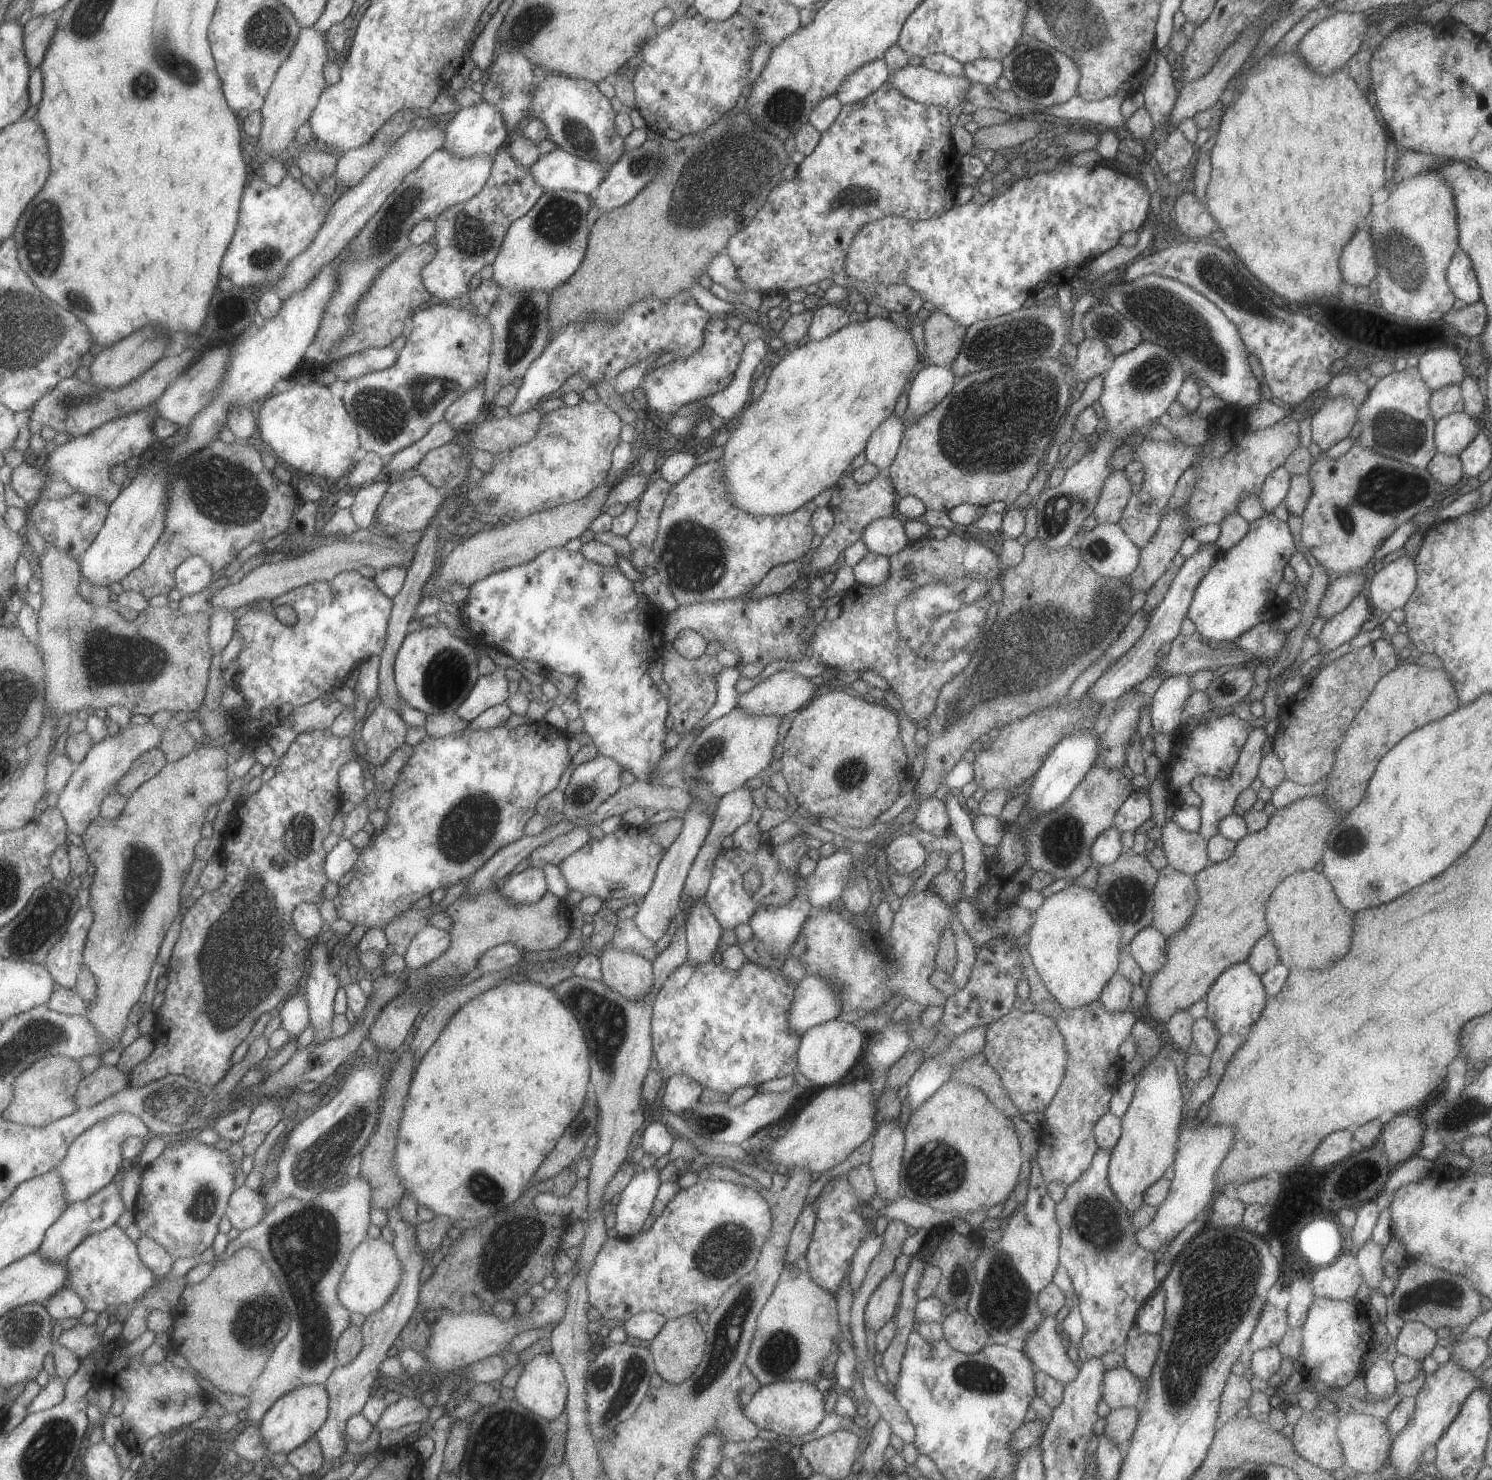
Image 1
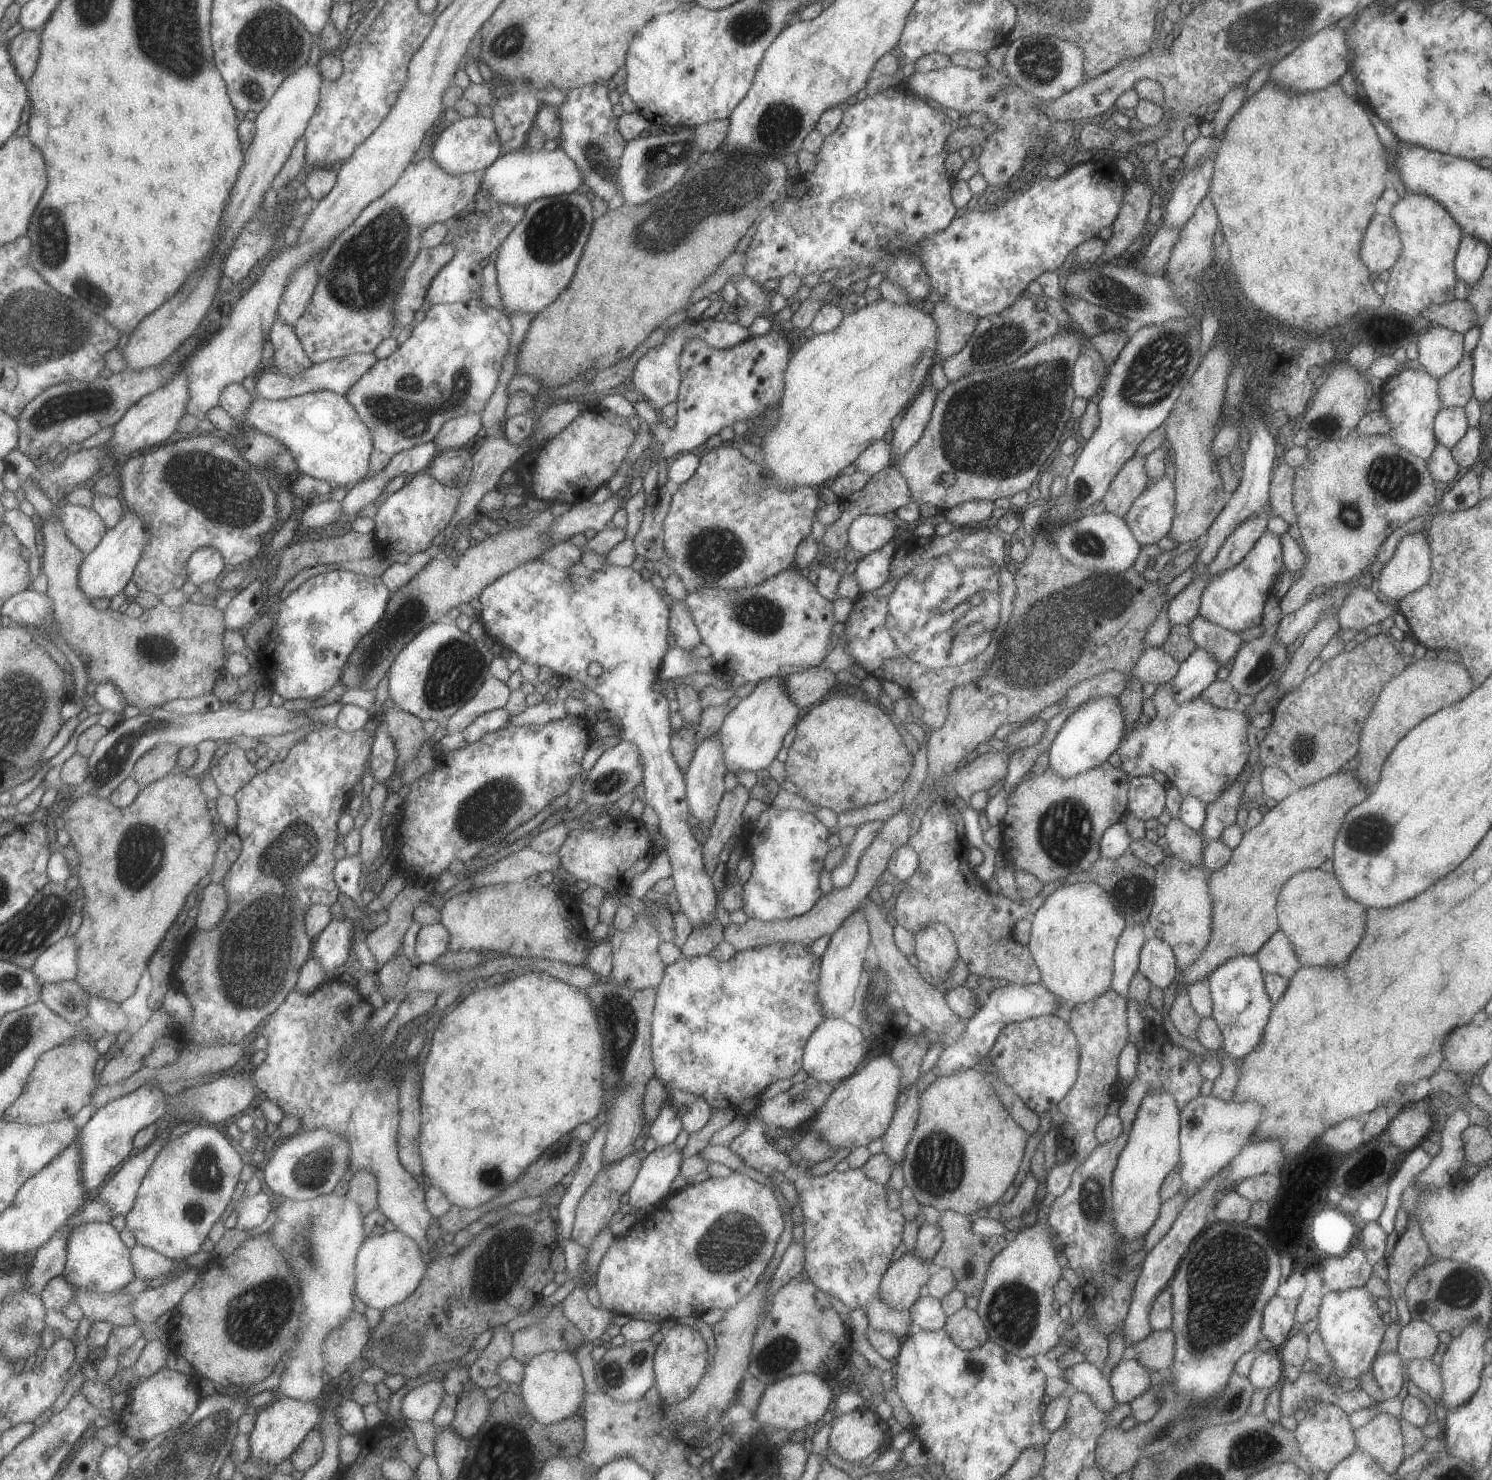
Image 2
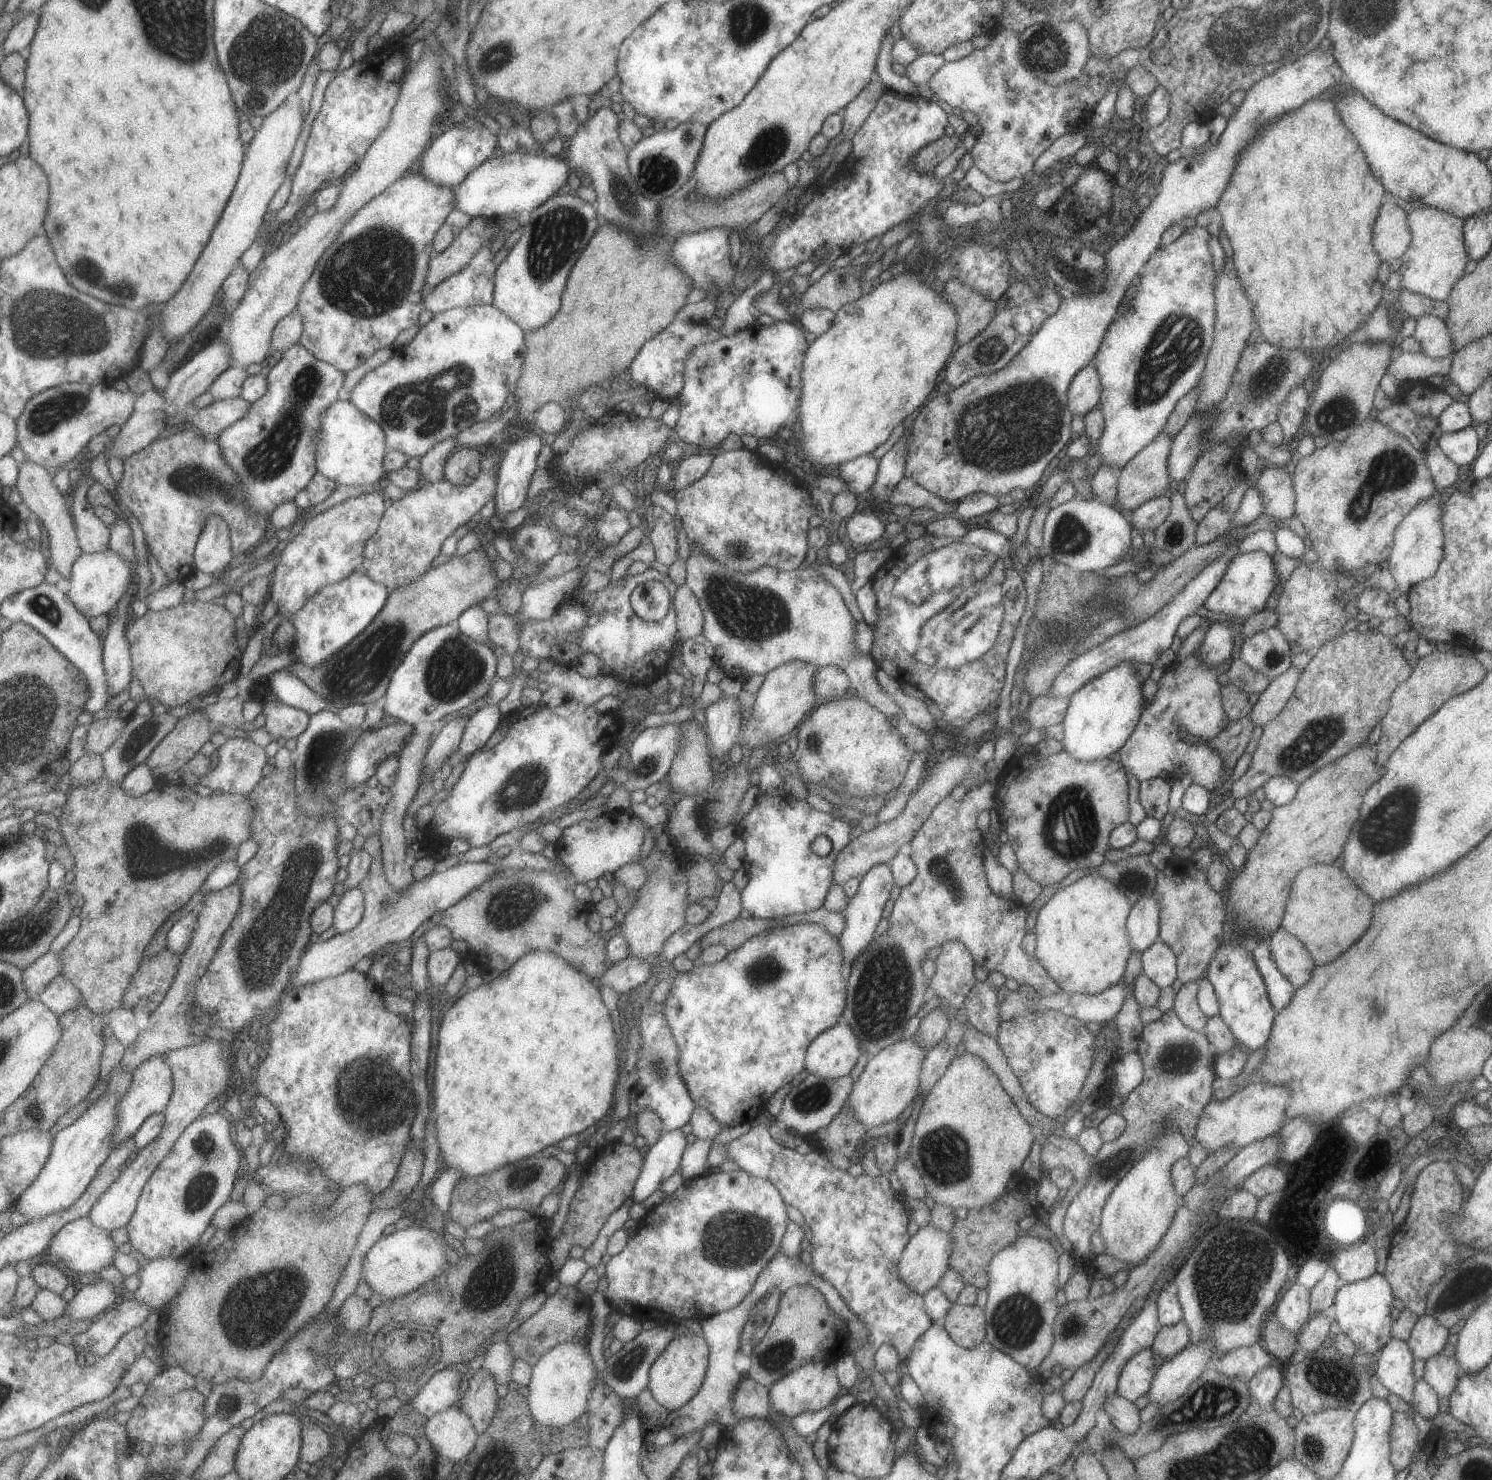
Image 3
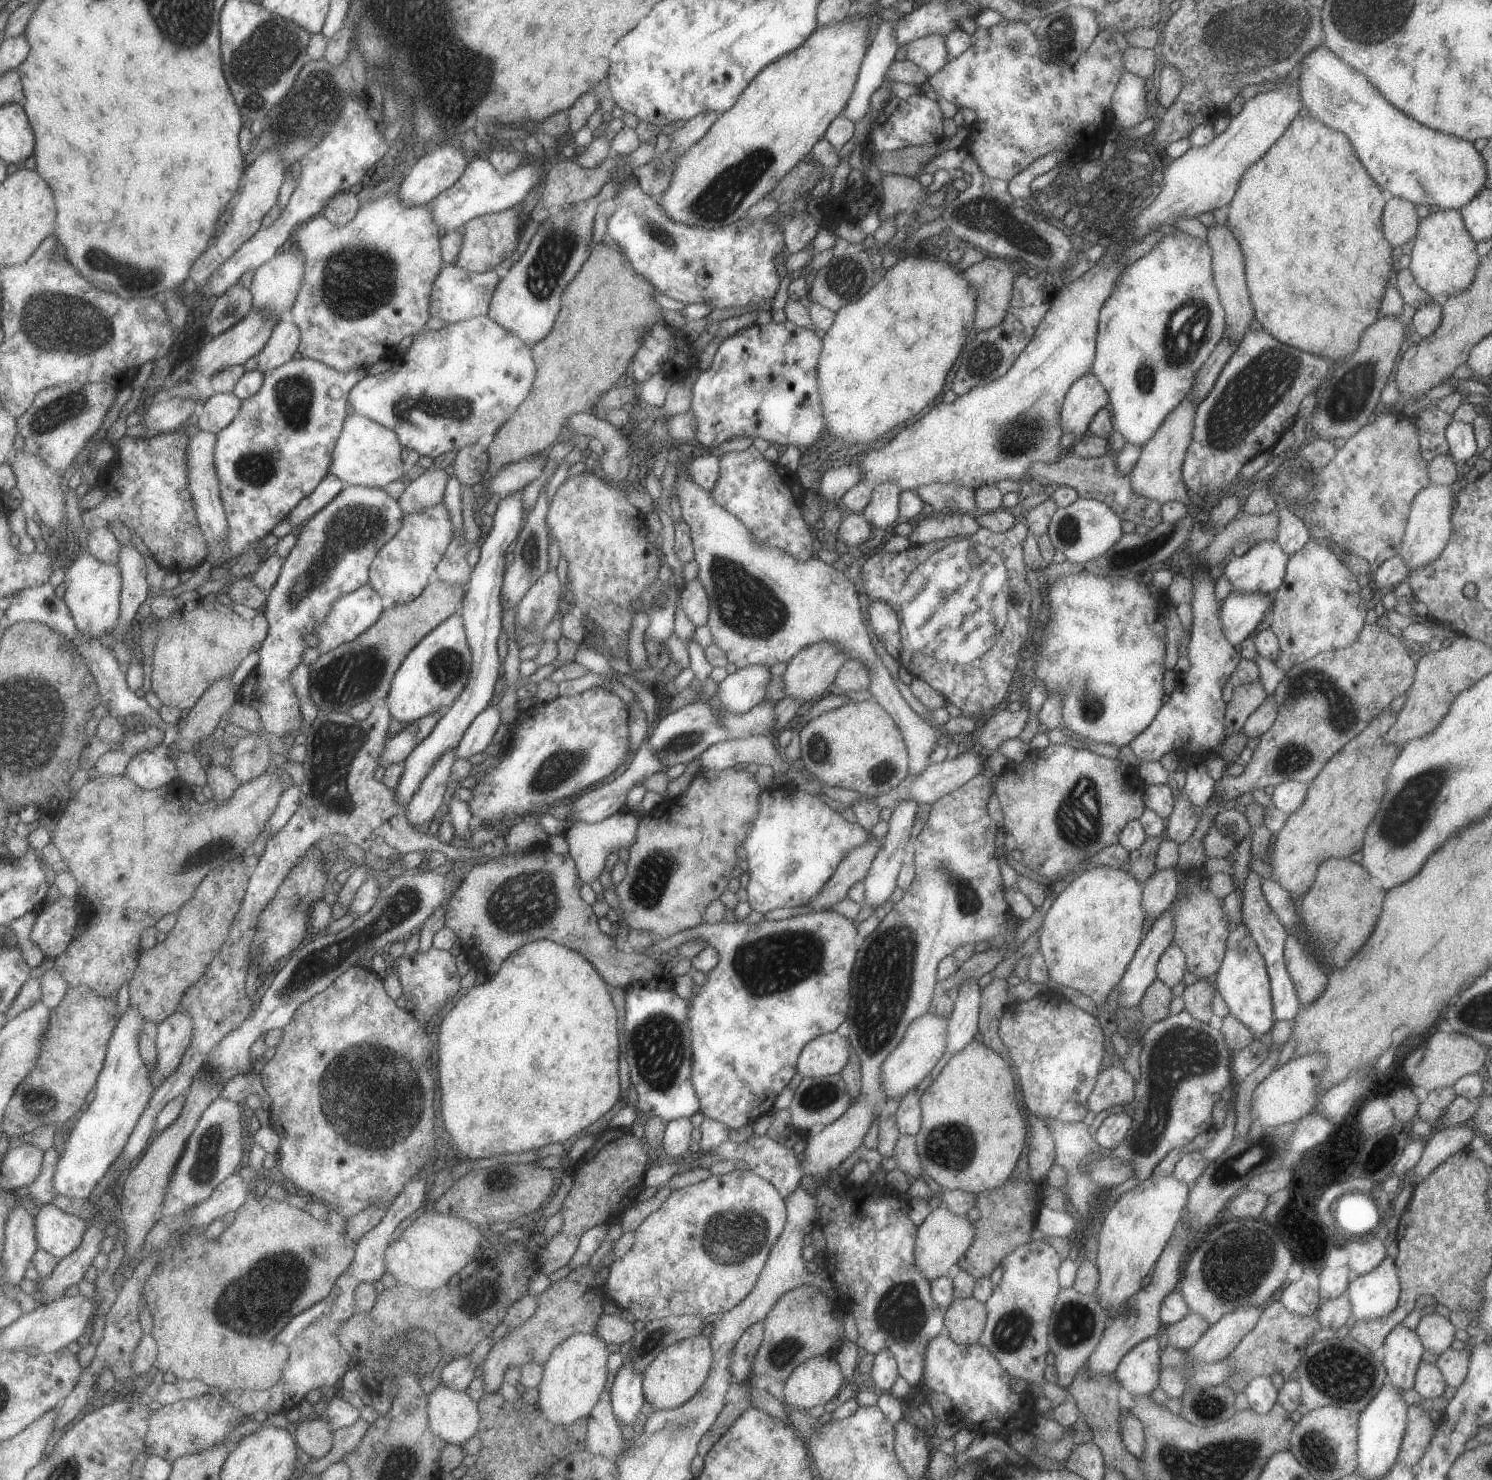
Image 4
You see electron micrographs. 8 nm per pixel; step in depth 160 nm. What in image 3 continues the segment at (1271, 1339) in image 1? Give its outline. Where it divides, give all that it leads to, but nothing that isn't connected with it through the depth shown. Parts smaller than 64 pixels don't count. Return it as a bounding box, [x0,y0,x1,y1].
[1272,1283,1313,1333]

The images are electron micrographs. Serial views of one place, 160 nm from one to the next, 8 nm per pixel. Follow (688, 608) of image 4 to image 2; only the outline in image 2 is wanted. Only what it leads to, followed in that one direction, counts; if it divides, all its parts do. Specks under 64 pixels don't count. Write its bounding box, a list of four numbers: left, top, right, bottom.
[669,599,701,651]

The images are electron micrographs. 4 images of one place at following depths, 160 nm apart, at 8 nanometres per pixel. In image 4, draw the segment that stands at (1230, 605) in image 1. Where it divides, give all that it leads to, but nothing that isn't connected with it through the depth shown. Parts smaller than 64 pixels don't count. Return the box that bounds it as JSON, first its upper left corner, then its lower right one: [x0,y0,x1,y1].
[1225,540,1289,594]

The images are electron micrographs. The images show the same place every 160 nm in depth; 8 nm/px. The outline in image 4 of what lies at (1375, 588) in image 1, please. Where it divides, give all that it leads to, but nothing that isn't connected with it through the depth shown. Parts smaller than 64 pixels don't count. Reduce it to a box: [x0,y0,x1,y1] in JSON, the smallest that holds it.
[1399,483,1456,572]

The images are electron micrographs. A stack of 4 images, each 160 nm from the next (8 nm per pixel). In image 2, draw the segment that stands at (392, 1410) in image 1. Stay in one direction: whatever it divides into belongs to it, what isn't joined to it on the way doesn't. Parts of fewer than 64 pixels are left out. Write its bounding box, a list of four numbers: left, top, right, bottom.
[402,1382,450,1422]

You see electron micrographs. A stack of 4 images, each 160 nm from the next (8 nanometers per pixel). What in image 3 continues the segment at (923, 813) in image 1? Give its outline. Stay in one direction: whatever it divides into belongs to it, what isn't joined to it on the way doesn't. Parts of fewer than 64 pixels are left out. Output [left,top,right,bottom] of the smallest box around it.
[842,780,1063,1058]

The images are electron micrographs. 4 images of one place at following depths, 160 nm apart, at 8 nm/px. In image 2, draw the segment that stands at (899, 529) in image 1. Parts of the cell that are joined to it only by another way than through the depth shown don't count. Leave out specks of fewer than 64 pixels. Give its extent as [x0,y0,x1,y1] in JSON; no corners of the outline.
[848,515,898,556]

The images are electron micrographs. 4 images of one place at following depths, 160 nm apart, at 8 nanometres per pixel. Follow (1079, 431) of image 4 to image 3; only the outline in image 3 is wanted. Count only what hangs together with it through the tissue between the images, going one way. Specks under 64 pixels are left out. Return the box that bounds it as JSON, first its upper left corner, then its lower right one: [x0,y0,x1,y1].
[1067,364,1101,416]

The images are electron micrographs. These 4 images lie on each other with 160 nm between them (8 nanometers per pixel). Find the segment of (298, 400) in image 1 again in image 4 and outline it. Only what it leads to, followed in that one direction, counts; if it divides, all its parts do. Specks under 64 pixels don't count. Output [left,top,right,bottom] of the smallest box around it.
[197,393,409,491]

